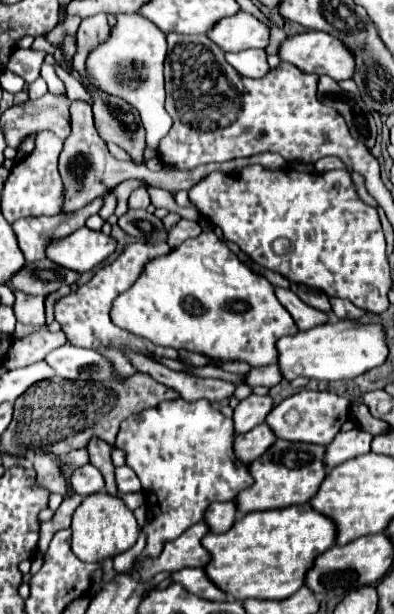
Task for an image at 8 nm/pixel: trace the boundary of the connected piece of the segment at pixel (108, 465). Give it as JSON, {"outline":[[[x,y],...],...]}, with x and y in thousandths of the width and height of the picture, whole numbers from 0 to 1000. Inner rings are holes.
{"outline":[[[234,713],[234,720],[223,720],[218,733],[223,733],[223,743],[228,743],[228,756],[239,756],[269,782],[269,801],[294,805],[289,759],[284,759],[284,749],[279,749],[284,726],[274,726],[269,720],[254,720],[254,713]]]}

